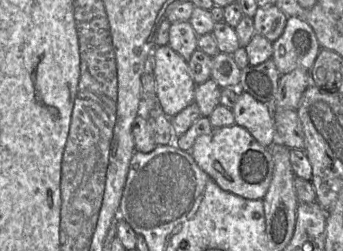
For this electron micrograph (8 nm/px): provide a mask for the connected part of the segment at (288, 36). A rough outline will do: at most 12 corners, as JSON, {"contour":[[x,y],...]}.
{"contour":[[289,16],[273,42],[281,75],[310,70],[321,49],[304,18]]}

